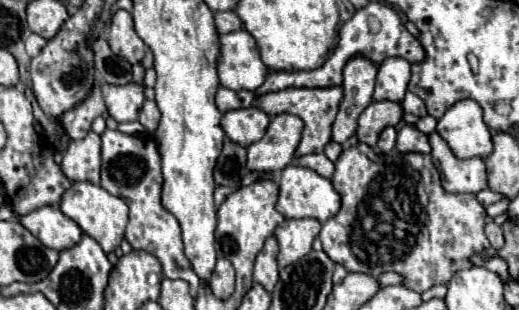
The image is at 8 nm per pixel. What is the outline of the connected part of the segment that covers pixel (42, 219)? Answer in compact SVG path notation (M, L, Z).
M53 205L39 207L39 209L19 217L19 221L37 239L41 239L41 243L45 243L45 247L51 247L57 251L73 247L75 243L79 243L79 239L83 235L81 227L73 219L69 219L59 207L53 207Z

